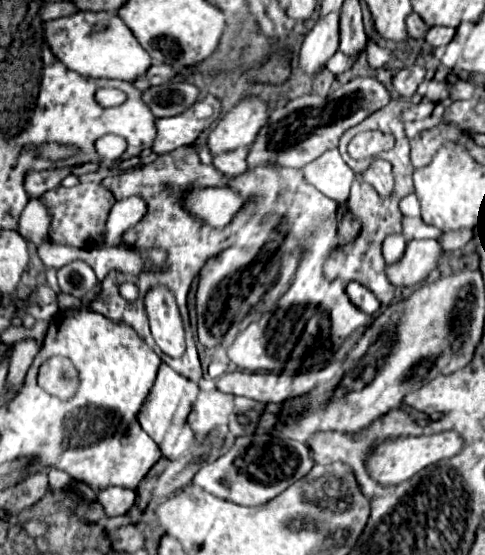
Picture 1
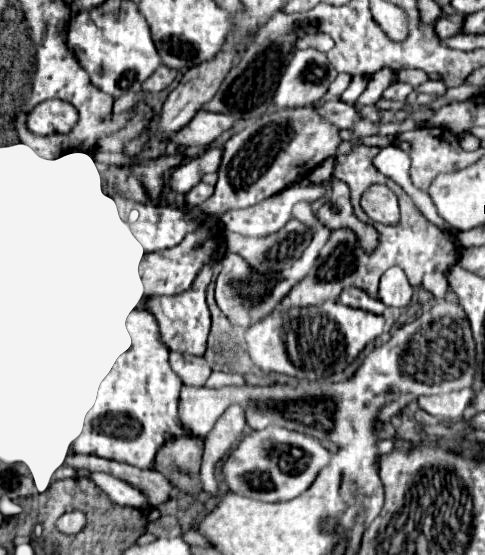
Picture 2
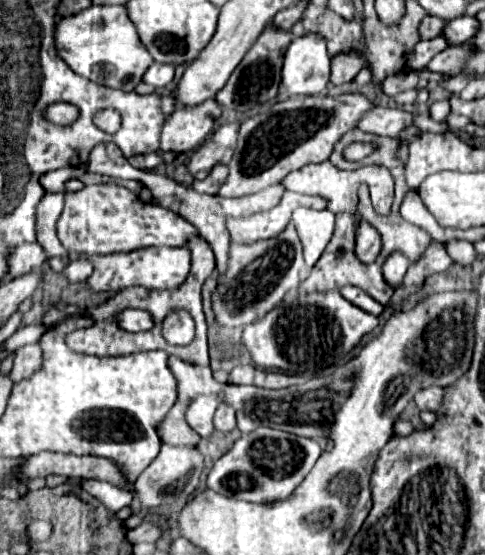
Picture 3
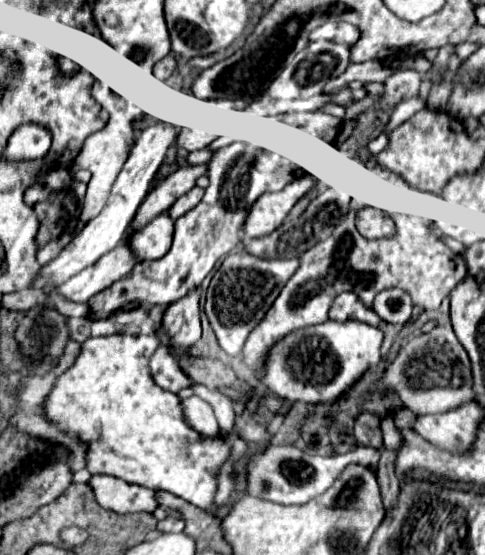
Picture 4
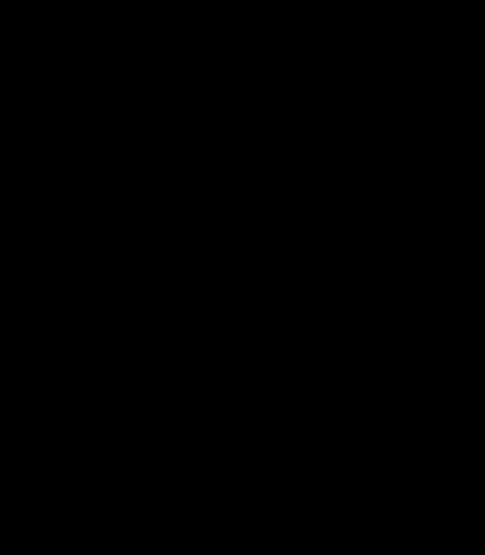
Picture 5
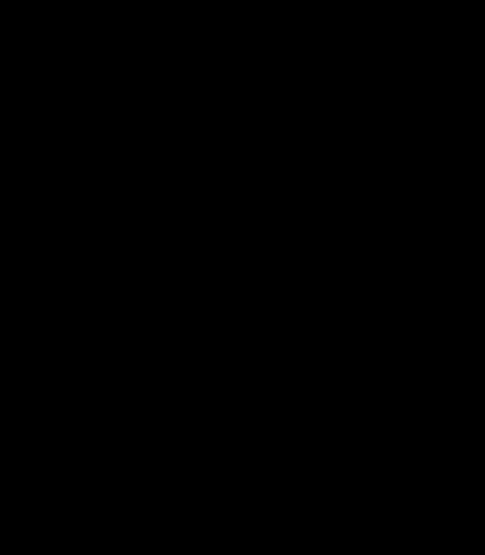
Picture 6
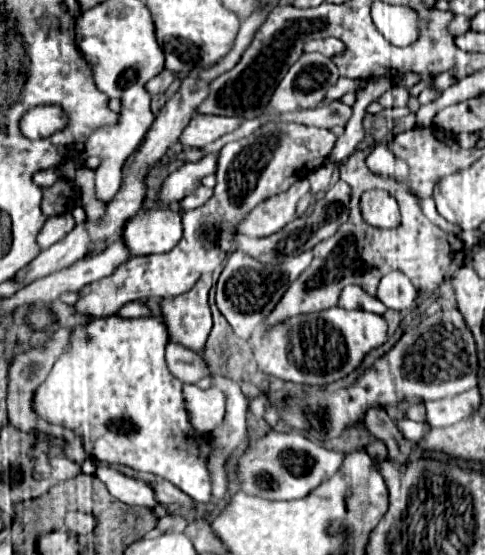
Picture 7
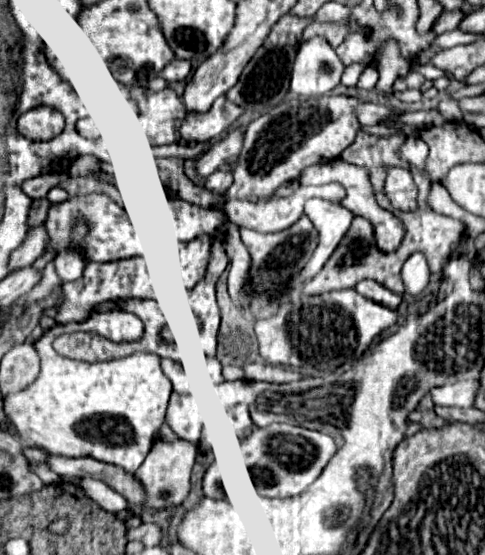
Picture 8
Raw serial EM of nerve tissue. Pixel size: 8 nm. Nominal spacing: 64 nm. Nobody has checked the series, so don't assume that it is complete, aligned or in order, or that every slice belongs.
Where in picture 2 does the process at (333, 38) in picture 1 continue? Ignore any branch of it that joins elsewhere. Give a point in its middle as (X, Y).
(309, 75)

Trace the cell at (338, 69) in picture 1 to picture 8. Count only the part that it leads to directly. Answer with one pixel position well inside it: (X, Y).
(352, 76)

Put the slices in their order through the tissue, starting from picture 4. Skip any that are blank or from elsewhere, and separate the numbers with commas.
4, 7, 2, 8, 3, 1

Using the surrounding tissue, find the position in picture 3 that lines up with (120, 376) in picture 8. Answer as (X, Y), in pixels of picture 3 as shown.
(129, 372)

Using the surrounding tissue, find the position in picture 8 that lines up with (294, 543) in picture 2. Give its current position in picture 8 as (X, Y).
(305, 538)

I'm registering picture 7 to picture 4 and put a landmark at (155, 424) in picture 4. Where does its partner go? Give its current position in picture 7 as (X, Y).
(164, 416)

